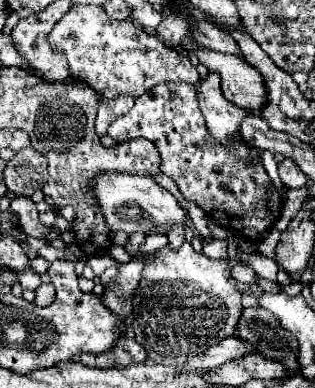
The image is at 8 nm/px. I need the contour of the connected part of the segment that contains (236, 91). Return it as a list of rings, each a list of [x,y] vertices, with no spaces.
[[[183,43],[183,47],[193,49],[207,69],[219,71],[225,99],[241,109],[255,113],[263,109],[263,105],[267,103],[265,81],[253,67],[249,67],[249,63],[229,53],[205,51],[203,47],[197,47],[197,43]]]

